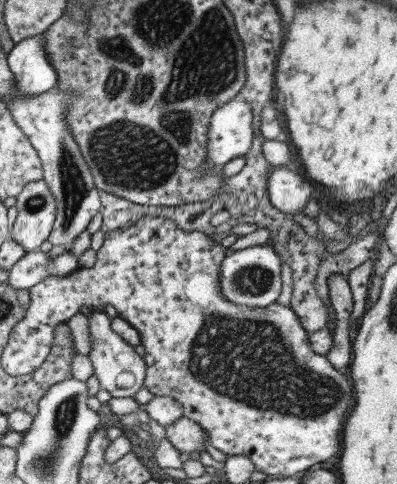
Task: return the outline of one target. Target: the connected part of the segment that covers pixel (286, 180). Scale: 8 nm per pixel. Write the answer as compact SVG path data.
M283 166L272 167L268 176L270 203L283 213L304 216L304 206L314 196L316 186L304 176Z

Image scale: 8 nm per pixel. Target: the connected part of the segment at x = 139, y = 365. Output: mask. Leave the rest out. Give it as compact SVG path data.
M94 311L88 316L92 334L92 352L88 356L94 367L94 376L98 378L101 388L110 392L114 398L130 398L145 388L145 359L136 353L134 347L126 345L111 328L111 319L106 313Z

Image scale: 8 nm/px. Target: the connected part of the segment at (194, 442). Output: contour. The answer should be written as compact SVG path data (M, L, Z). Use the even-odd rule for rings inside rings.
M182 416L174 424L164 427L167 440L180 452L197 458L206 451L205 431L200 424Z

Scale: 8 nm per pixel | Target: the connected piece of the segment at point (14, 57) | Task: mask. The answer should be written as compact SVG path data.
M38 35L16 43L7 55L7 63L21 96L37 96L56 87L58 75L48 61L44 37Z

